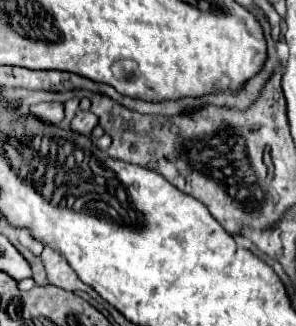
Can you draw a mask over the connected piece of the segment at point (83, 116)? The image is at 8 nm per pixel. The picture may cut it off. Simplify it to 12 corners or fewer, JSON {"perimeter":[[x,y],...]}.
{"perimeter":[[77,111],[71,129],[91,133],[99,123],[91,111]]}

